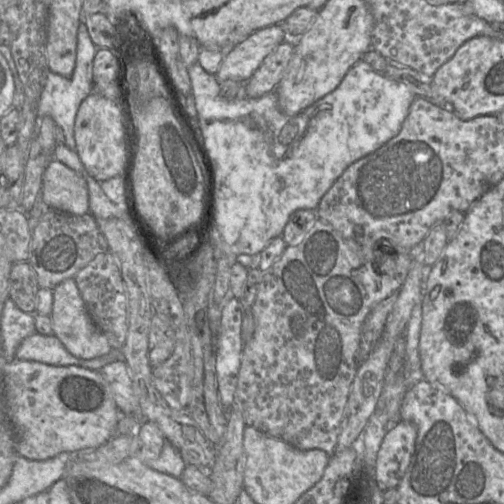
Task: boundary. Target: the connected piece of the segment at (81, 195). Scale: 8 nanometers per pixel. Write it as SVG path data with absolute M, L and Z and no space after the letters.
M55 158L49 161L43 173L40 200L47 209L62 213L90 213L86 181Z

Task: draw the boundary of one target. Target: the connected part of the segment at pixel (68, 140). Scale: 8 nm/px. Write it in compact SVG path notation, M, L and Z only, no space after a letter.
M80 23L77 32L76 62L72 75L70 77L63 77L50 71L39 100L38 117L50 116L55 124L64 131L64 144L74 151L76 151L74 137L75 118L80 104L93 91L93 61L97 49L89 36L86 25Z

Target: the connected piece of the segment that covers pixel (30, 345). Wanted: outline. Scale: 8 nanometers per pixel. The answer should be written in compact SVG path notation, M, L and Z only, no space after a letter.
M35 332L18 346L15 358L23 361L36 361L51 366L77 366L100 371L105 365L121 359L121 352L112 350L109 354L91 360L79 359L71 355L61 341L55 337L43 336Z

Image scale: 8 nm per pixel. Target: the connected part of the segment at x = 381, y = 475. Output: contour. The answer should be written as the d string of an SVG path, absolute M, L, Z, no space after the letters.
M398 420L389 426L374 467L373 483L380 490L397 488L410 464L416 438L417 427L412 422Z

